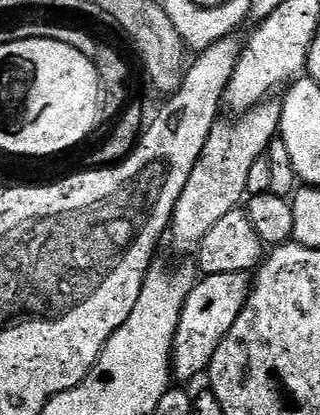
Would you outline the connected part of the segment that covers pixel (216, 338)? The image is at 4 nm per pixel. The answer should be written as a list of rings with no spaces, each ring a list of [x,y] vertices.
[[[246,272],[204,276],[193,283],[182,306],[178,330],[172,343],[172,370],[177,381],[192,380],[207,373],[214,350],[218,350],[222,338],[230,334],[230,326],[234,326],[238,314],[242,314],[242,306],[246,306],[251,291],[252,280]]]

